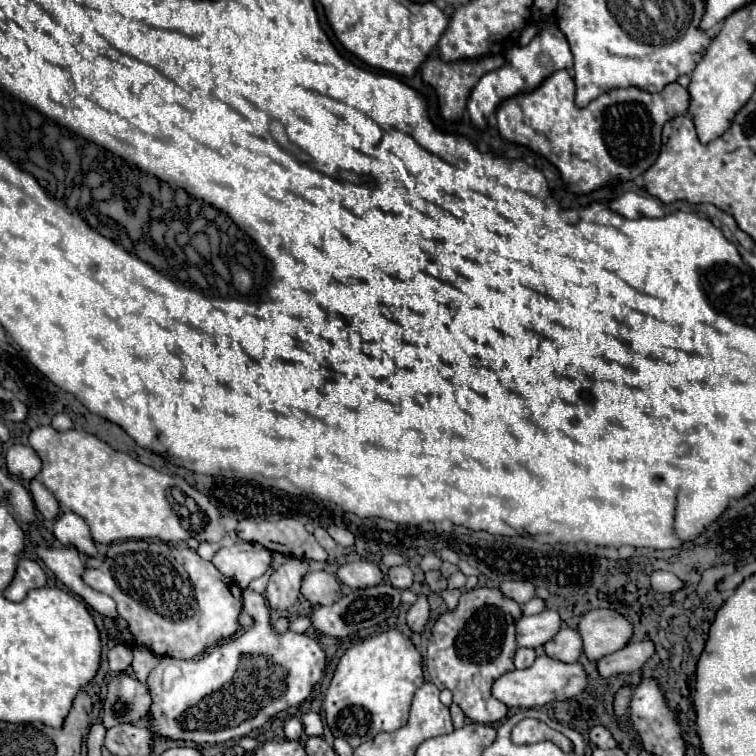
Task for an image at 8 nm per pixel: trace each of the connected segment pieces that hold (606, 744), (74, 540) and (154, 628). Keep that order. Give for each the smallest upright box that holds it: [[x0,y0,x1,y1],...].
[[589,726,617,748],[53,510,97,556],[81,540,243,658]]

